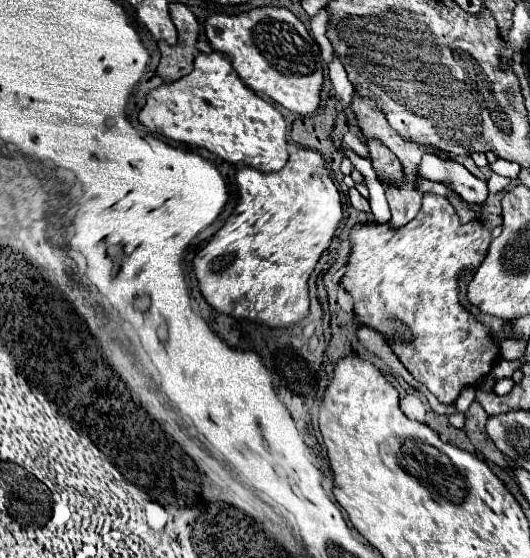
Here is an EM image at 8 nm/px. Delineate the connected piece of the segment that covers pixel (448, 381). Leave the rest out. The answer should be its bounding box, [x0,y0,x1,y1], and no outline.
[340,192,500,404]

